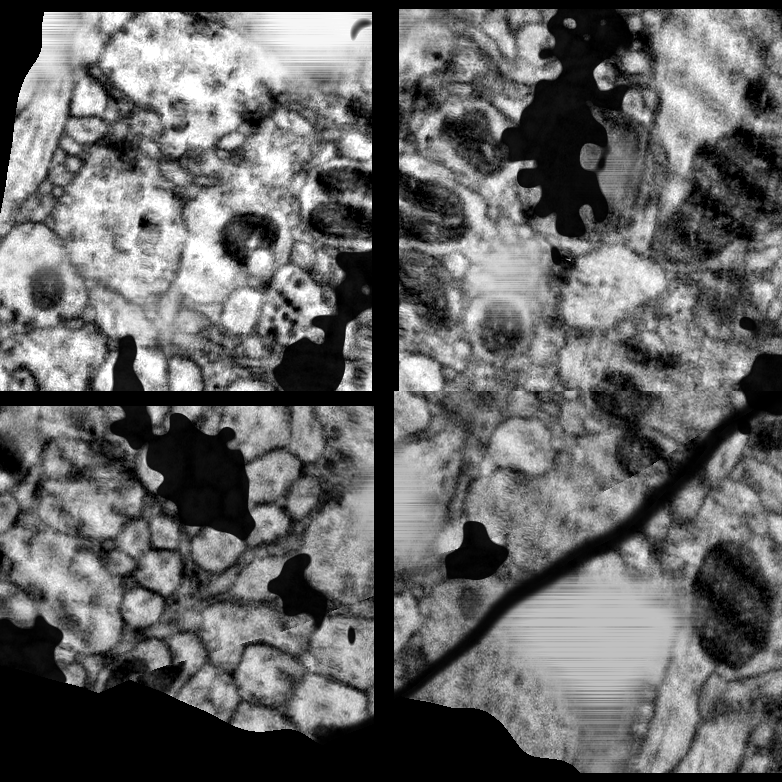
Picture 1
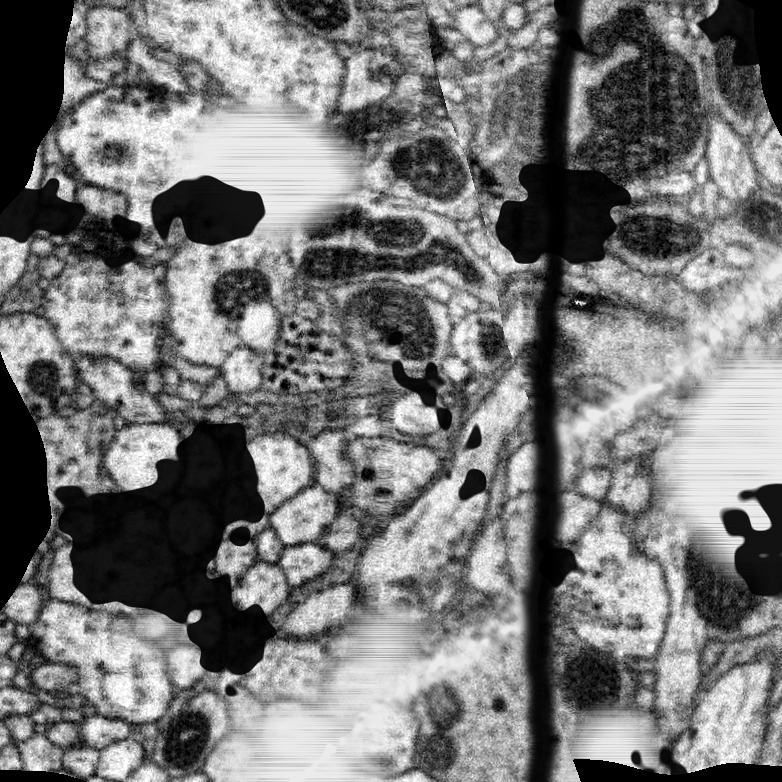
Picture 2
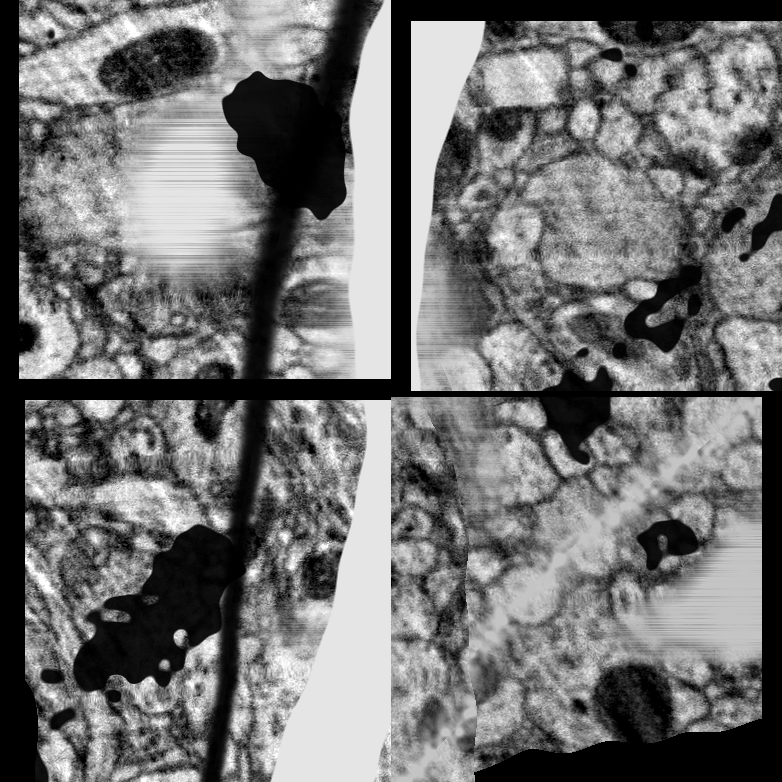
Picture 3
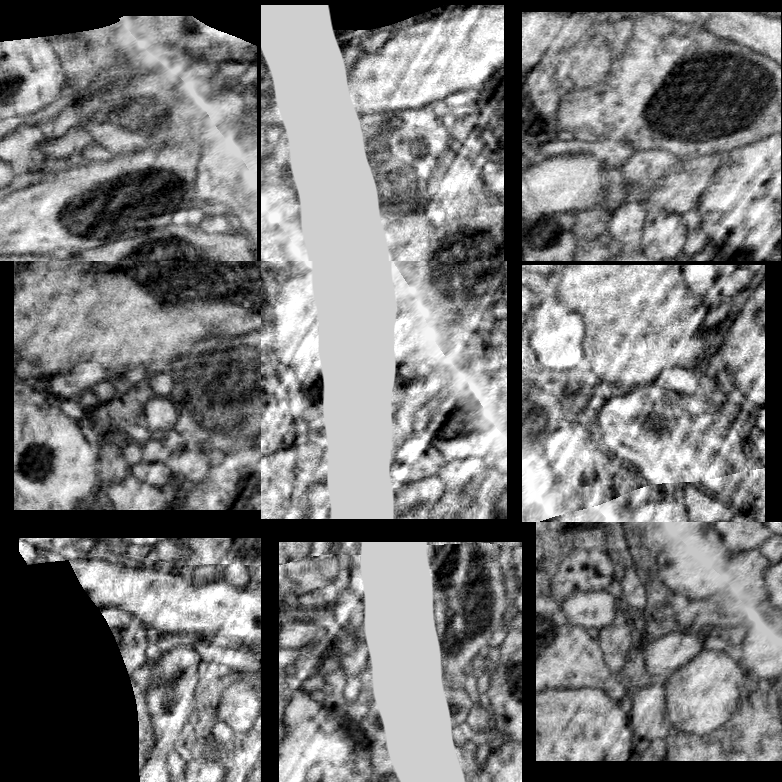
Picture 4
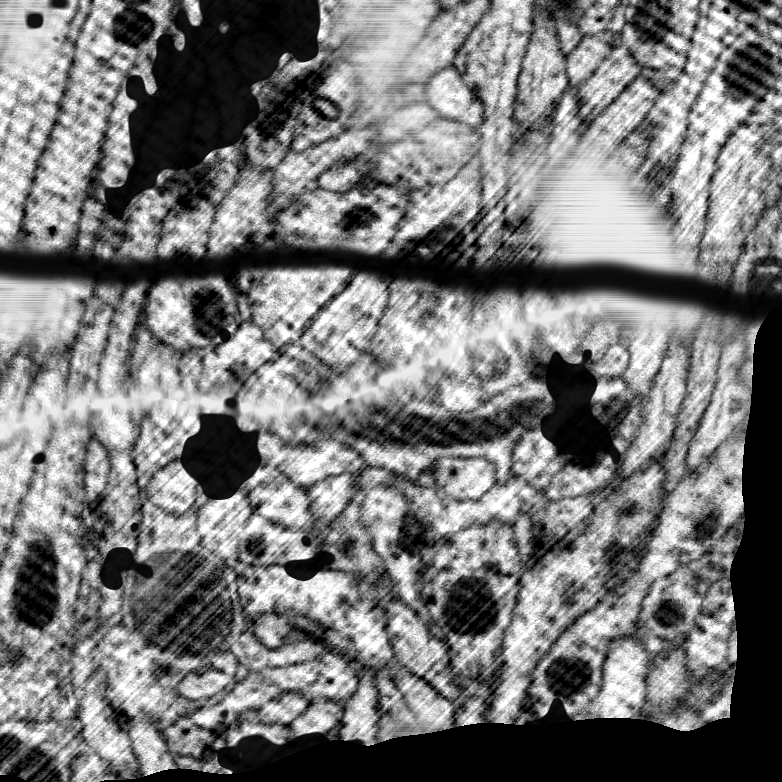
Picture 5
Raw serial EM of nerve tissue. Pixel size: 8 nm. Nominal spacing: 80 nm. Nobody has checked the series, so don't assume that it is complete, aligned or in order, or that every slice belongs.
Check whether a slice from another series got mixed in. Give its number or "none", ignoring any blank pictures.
5

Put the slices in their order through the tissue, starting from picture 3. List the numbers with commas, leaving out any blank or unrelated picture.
3, 4, 1, 2

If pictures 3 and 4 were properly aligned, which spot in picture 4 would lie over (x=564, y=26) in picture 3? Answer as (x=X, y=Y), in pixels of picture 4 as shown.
(x=609, y=124)

